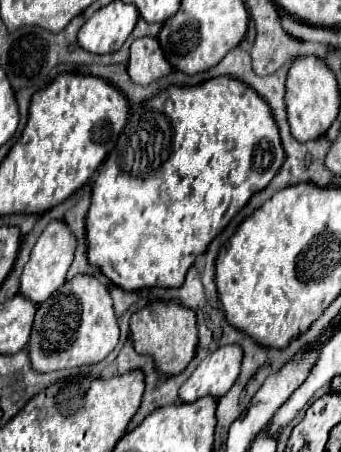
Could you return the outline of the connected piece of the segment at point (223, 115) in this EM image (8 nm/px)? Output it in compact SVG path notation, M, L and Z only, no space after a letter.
M215 77L205 83L193 87L167 87L165 91L157 93L153 99L145 101L143 107L135 109L129 115L125 129L121 131L115 149L99 167L97 179L93 183L93 197L91 197L91 213L87 215L87 245L89 245L89 263L101 267L103 275L125 291L137 291L143 287L179 287L185 281L187 269L195 263L197 255L207 251L207 245L227 227L227 223L241 211L241 207L249 201L249 197L269 185L269 181L279 173L283 165L285 153L281 147L279 127L273 119L271 107L257 95L247 83L241 83L233 77Z

